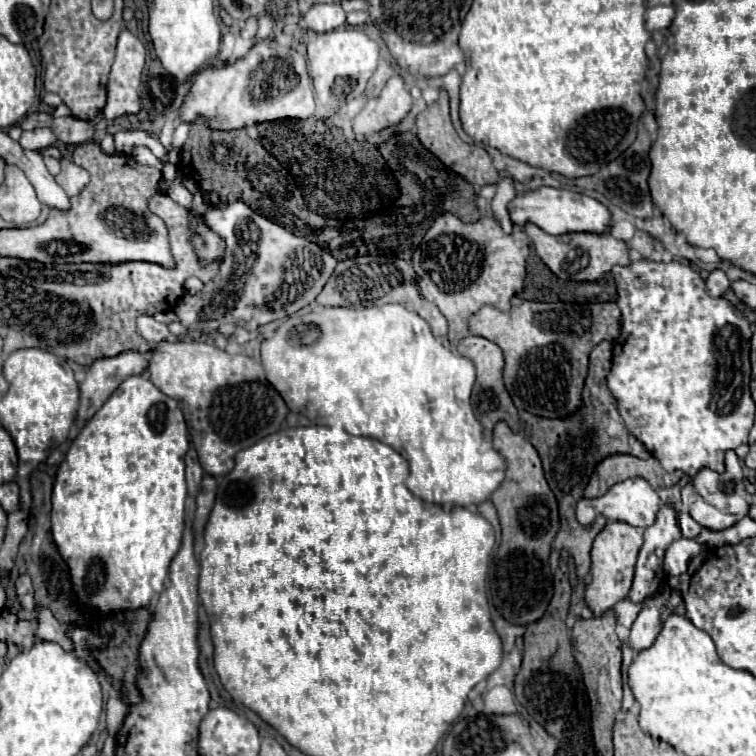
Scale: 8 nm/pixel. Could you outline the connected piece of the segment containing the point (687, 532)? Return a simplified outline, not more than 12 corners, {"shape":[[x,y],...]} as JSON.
{"shape":[[679,513],[683,537],[701,533],[701,527],[689,513]]}

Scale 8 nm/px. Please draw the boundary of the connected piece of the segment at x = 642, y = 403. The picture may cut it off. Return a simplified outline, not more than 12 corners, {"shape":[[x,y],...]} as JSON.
{"shape":[[679,261],[613,267],[607,375],[669,473],[747,443],[751,327]]}

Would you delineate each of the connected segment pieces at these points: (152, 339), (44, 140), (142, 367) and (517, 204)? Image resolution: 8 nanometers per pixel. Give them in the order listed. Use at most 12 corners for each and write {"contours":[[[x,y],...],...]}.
{"contours":[[[149,315],[137,319],[137,331],[149,343],[169,339],[169,329]],[[49,129],[23,131],[19,143],[25,149],[45,149],[55,137]],[[153,351],[97,359],[81,389],[79,423],[125,381],[147,371]],[[539,187],[507,205],[515,225],[549,235],[607,233],[609,209],[575,191]]]}

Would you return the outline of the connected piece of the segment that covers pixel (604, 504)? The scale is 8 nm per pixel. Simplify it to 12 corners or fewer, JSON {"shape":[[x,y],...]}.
{"shape":[[643,479],[615,483],[605,495],[579,499],[577,521],[597,515],[649,527],[657,491]]}

